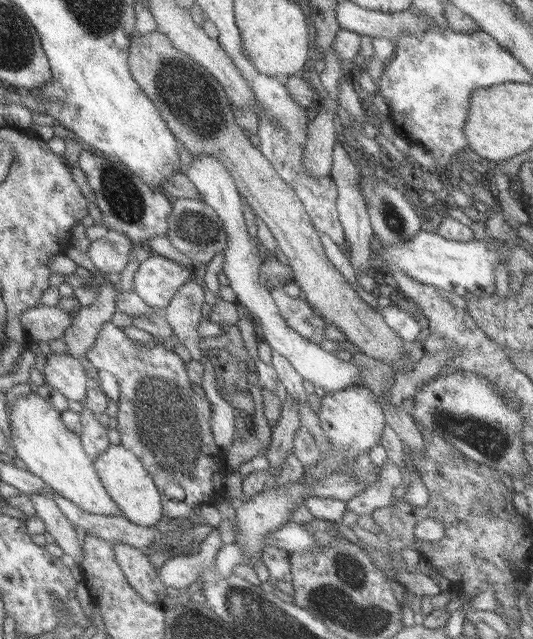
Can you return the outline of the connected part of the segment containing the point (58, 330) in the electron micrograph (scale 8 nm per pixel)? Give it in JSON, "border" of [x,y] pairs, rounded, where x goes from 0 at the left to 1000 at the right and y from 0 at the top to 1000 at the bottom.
{"border":[[[101,477],[53,482],[39,502],[53,534],[71,537],[113,531],[133,499],[128,488]]]}

